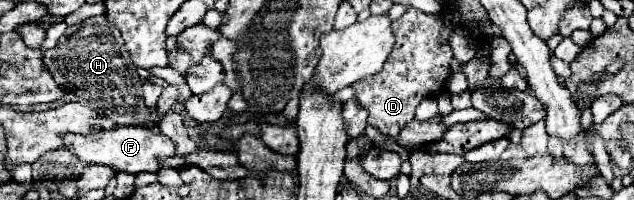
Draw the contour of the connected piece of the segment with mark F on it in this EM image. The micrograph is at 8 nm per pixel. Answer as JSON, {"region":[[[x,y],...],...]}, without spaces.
{"region":[[[116,126],[114,130],[104,130],[100,136],[82,136],[82,134],[66,134],[64,148],[74,150],[76,156],[86,164],[106,164],[118,172],[140,174],[140,172],[156,172],[158,160],[174,156],[174,142],[164,134],[154,134],[144,126]]]}

